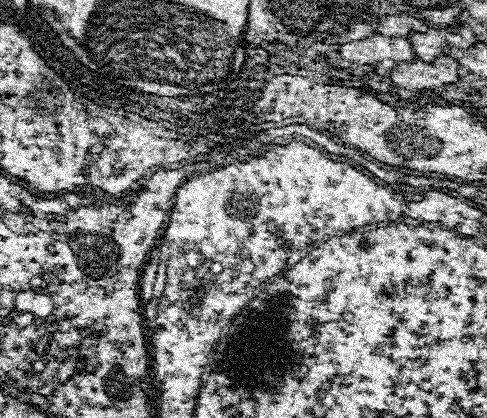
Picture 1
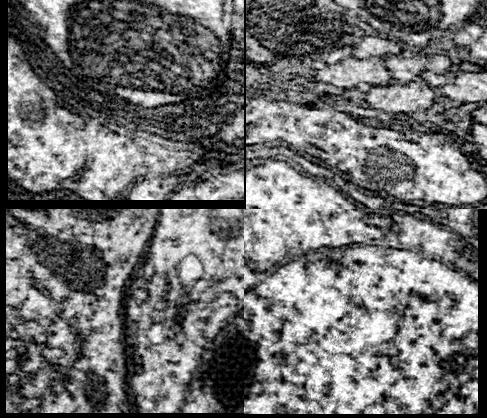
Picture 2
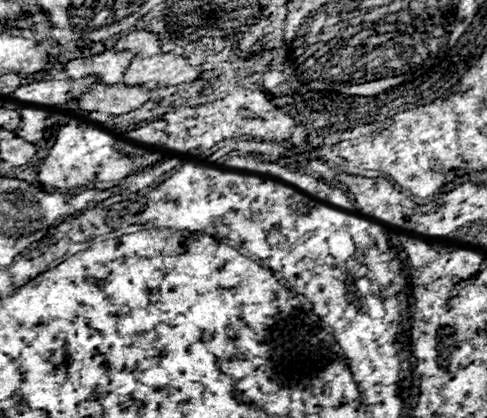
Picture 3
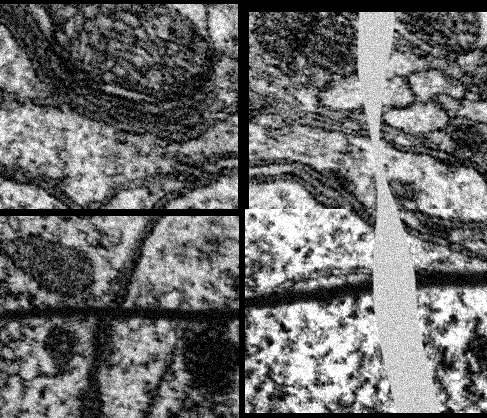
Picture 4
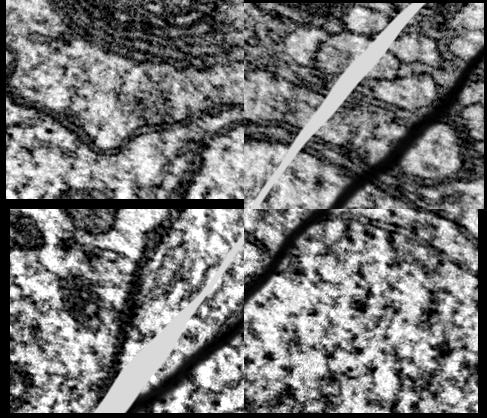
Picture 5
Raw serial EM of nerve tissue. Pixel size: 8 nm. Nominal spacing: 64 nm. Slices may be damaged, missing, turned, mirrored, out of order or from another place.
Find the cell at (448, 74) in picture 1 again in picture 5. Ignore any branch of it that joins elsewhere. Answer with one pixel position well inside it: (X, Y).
(415, 91)

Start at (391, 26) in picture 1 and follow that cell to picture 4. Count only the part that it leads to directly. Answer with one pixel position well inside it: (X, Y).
(397, 65)

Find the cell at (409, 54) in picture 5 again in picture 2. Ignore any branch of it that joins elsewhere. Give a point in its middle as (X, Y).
(405, 69)

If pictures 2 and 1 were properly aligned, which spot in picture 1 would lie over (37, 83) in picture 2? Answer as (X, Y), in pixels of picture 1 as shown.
(49, 70)

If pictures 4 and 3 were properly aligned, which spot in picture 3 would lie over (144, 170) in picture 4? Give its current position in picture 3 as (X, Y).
(356, 155)

